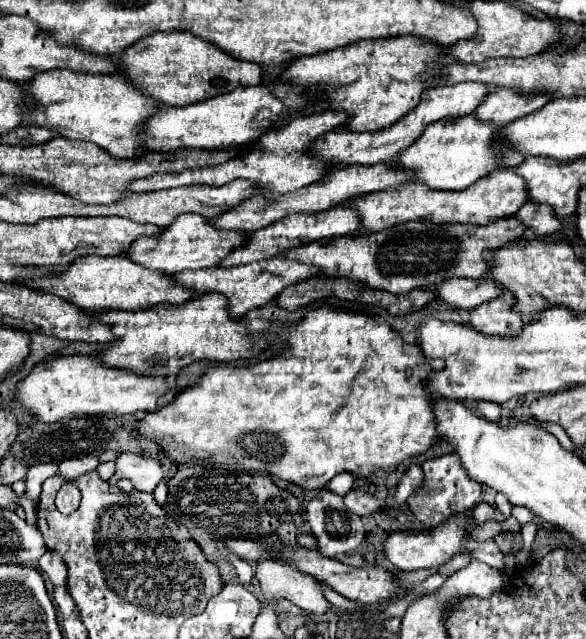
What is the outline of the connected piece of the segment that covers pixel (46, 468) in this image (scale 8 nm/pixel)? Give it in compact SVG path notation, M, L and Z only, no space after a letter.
M56 461L32 465L30 471L28 471L28 475L26 475L26 493L28 493L28 497L34 499L34 501L38 501L42 483L44 483L48 477L52 477L56 471L58 471L58 463L56 463Z

